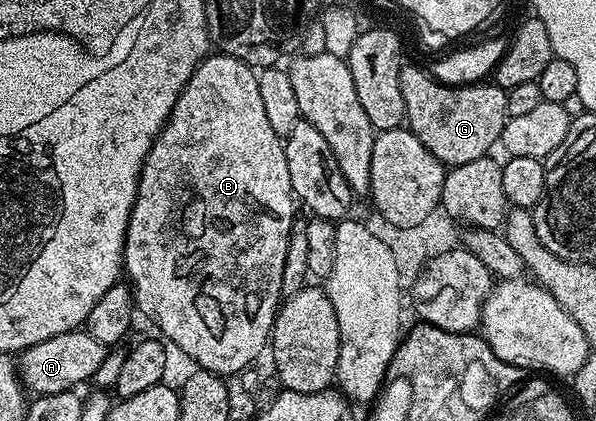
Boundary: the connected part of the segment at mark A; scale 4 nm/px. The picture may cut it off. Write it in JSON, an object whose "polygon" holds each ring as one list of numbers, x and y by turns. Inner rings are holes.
{"polygon":[[84,330,60,333,39,344,20,351,17,358,18,377,25,388,34,395,55,395,57,392,80,387,80,383,90,381,108,354,108,347,95,340]]}

